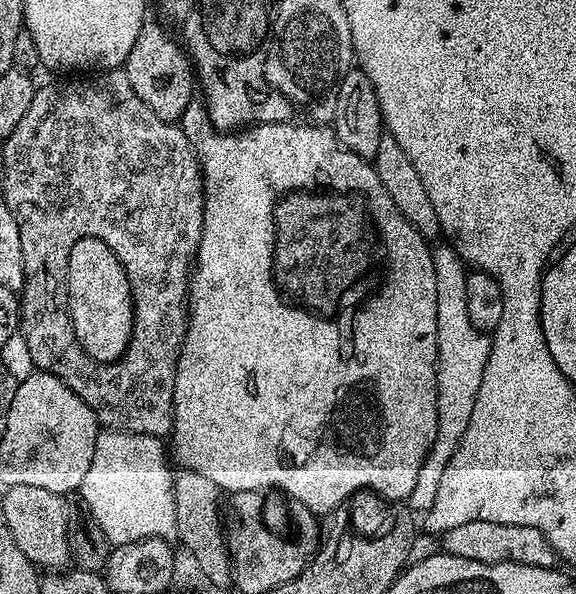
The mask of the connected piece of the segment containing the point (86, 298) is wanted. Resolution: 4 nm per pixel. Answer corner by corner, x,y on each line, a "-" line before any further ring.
86,237
70,250
68,297
74,334
88,360
98,364
115,362
132,337
132,287
114,250
98,238

